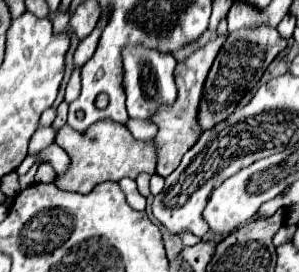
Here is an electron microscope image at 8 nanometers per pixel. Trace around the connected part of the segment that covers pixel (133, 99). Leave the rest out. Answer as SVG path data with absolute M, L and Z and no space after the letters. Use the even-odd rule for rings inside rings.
M125 49L125 93L127 93L127 111L131 119L151 121L159 107L173 105L177 99L175 85L175 57L165 57L153 53L153 49Z

